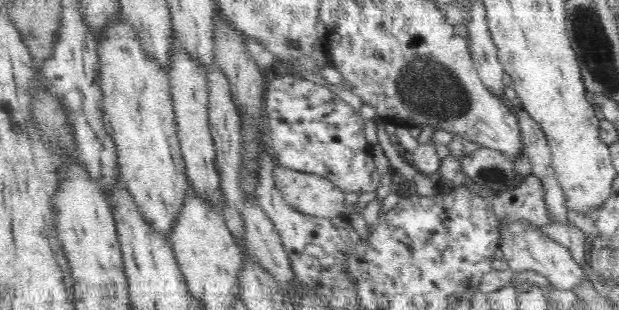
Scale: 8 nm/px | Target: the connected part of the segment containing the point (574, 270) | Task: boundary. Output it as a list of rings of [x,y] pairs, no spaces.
[[[515,221],[514,224],[500,225],[501,241],[499,247],[503,251],[502,258],[513,273],[532,270],[541,273],[555,289],[570,291],[578,287],[586,278],[581,265],[572,257],[570,250],[556,241],[544,236],[540,227],[529,221]]]

